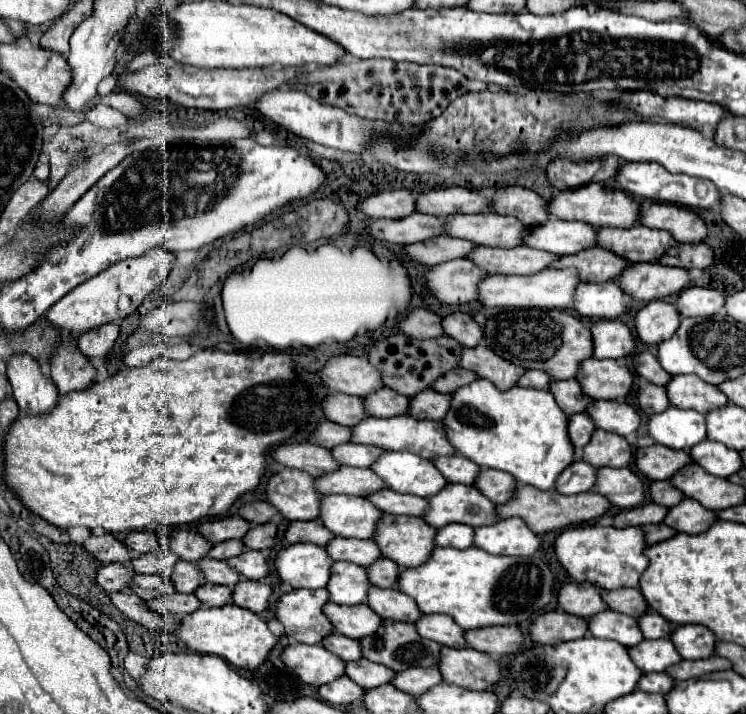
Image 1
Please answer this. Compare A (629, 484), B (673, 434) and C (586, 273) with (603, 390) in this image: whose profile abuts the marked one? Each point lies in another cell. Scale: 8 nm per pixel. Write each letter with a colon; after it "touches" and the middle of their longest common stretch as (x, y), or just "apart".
A: apart
B: apart
C: apart

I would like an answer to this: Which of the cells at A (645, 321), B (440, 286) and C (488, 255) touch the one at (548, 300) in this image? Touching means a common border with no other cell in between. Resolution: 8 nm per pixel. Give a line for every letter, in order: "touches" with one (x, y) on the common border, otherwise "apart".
A: apart
B: touches (477, 286)
C: touches (519, 274)

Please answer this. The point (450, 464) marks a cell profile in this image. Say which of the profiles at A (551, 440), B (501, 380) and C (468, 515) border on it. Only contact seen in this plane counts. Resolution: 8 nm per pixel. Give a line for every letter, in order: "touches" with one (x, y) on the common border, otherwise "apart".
A: touches (469, 460)
B: apart
C: touches (460, 483)

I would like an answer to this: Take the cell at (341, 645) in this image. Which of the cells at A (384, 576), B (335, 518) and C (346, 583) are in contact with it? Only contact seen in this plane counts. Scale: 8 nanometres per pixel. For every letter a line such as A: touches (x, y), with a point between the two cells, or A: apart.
A: apart
B: apart
C: apart

